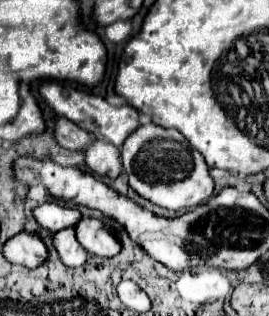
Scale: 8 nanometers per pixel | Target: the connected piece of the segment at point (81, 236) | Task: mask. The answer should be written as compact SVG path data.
M82 217L76 225L78 243L90 253L98 257L114 257L120 253L120 243L104 221L94 217Z

